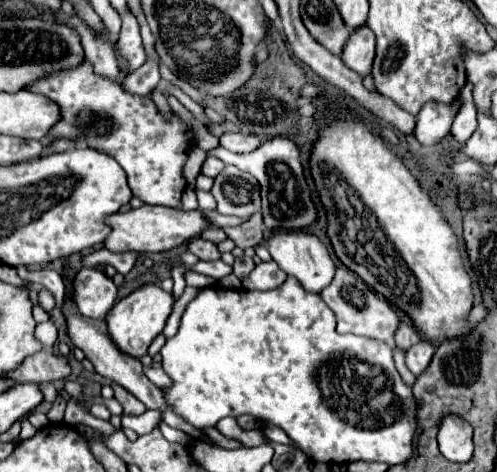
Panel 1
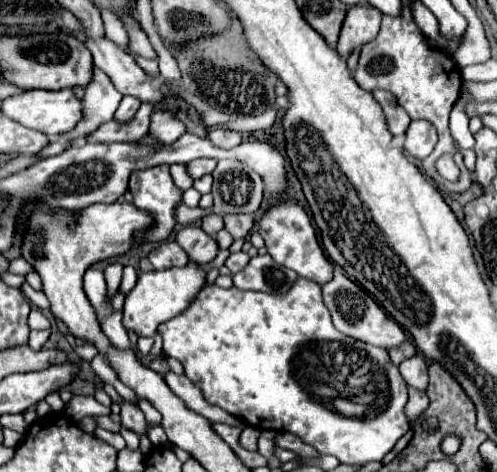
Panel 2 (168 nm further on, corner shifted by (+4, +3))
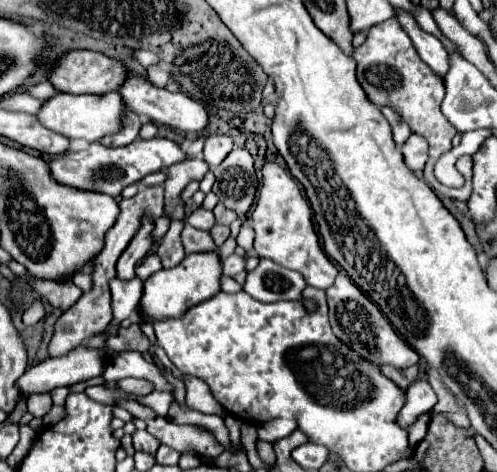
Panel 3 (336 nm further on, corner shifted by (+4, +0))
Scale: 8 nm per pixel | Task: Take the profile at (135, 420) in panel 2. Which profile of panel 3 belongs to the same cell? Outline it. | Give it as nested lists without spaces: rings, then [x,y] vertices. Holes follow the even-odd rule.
[[[136,430],[136,434],[132,436],[132,440],[134,440],[134,448],[136,450],[148,452],[148,454],[156,454],[156,450],[160,446],[160,440],[156,440],[148,432],[140,432],[140,430]]]

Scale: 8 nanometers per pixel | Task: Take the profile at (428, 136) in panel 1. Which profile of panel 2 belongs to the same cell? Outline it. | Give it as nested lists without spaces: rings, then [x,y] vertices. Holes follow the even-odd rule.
[[[418,119],[418,121],[412,121],[406,131],[404,149],[416,159],[426,159],[432,153],[436,141],[438,141],[438,135],[434,125],[430,121]]]

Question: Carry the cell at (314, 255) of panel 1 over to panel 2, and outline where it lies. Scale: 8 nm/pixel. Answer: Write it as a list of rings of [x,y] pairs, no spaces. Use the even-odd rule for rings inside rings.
[[[284,201],[280,205],[270,207],[258,223],[258,233],[262,235],[262,239],[266,243],[266,249],[272,255],[274,261],[278,261],[280,265],[290,267],[300,277],[310,279],[314,283],[324,285],[326,281],[330,281],[332,269],[334,269],[332,261],[328,259],[322,245],[318,243],[318,237],[316,237],[316,231],[312,227],[310,217],[306,215],[306,211],[298,203]]]

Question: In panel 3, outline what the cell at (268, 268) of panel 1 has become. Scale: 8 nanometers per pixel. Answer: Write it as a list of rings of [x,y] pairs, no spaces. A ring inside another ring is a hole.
[[[264,258],[252,272],[248,272],[244,282],[244,290],[260,302],[300,300],[304,288],[306,282],[302,274]]]

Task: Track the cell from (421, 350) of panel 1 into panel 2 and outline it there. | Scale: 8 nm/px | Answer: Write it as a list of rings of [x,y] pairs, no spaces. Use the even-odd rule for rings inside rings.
[[[416,353],[414,357],[400,363],[400,373],[404,381],[420,391],[428,385],[428,361],[422,357],[422,353]]]

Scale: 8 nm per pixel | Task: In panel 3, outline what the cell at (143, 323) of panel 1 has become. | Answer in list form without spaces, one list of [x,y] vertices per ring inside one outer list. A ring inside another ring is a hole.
[[[218,250],[188,254],[176,268],[160,270],[144,282],[144,294],[142,294],[138,312],[142,318],[150,322],[160,318],[178,318],[182,312],[192,308],[194,304],[200,304],[212,298],[214,294],[218,294],[220,276],[222,276],[222,262],[220,262]]]

